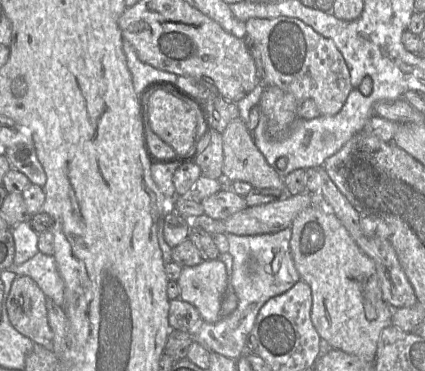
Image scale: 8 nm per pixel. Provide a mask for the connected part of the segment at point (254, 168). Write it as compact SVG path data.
M240 117L227 125L222 138L223 181L248 182L253 188L277 189L287 194L283 179L267 163Z

